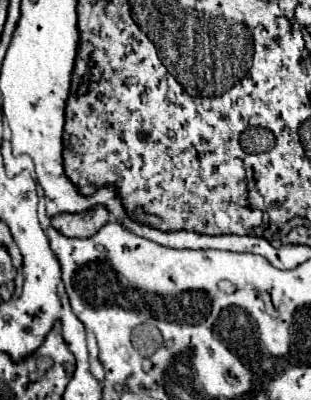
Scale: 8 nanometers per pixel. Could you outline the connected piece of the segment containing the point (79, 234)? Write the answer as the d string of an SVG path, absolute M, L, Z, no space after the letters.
M98 206L82 214L58 214L52 218L52 226L68 238L90 238L108 222L108 210Z

